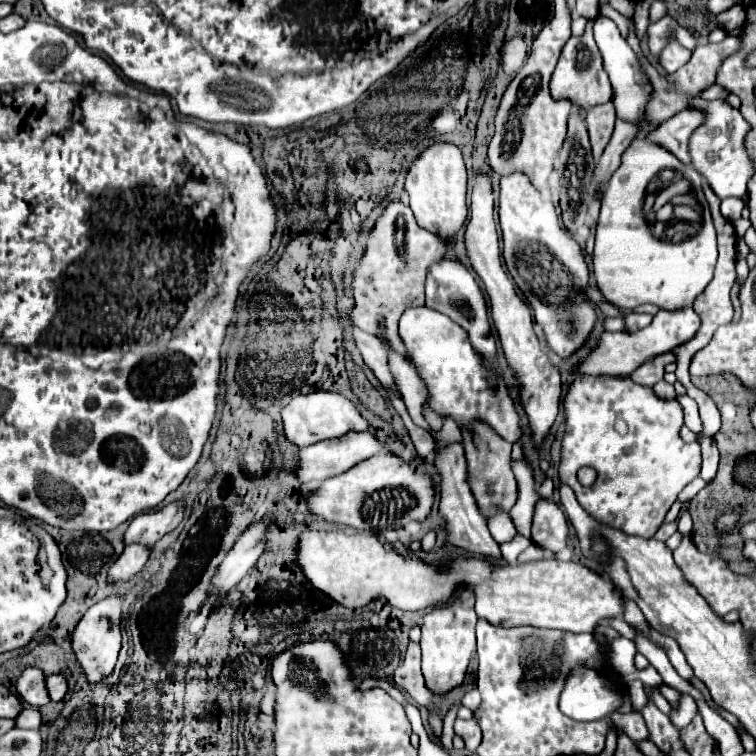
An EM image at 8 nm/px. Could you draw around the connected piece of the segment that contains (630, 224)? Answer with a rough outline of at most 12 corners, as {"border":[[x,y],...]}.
{"border":[[644,142],[624,152],[600,208],[592,264],[610,304],[692,306],[712,280],[704,216],[662,242],[642,214],[648,184],[692,168]]}

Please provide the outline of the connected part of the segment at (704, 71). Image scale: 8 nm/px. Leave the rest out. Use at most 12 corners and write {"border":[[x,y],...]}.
{"border":[[634,22],[626,42],[652,82],[648,122],[664,122],[714,84],[716,68],[740,46],[736,36],[700,44],[674,78],[642,54]]}

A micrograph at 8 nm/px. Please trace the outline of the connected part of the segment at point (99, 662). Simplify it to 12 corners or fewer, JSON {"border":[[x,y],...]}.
{"border":[[104,598],[72,632],[90,684],[114,670],[122,600]]}

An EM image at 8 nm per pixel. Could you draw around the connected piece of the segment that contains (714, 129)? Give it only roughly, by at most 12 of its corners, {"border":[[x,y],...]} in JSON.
{"border":[[724,100],[692,132],[692,168],[722,200],[744,196],[752,162],[748,124]]}

